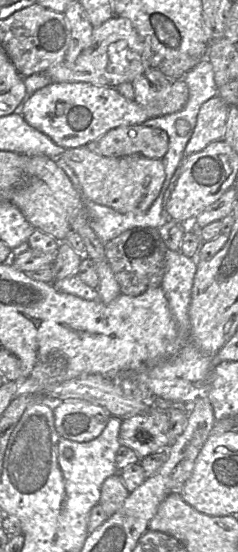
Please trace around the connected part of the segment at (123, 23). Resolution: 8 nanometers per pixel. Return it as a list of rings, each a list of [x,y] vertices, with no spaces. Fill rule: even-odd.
[[[114,16],[100,26],[94,27],[90,43],[82,50],[74,62],[68,63],[63,60],[44,73],[50,76],[52,82],[86,82],[97,86],[116,87],[124,82],[131,83],[137,76],[154,65],[156,60],[157,58],[150,46],[138,34],[131,21],[125,17]]]

